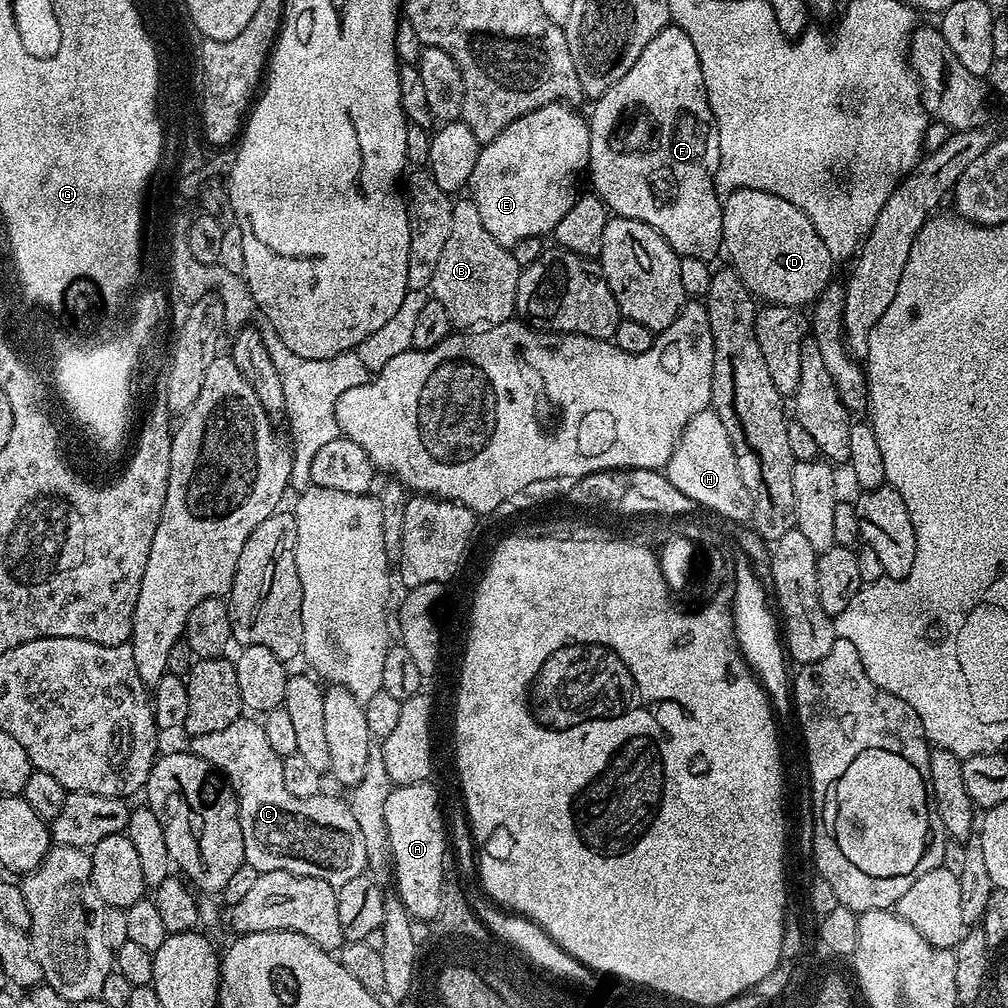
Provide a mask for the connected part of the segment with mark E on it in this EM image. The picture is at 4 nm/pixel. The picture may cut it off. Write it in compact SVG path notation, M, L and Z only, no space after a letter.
M567 103L542 106L506 126L481 147L470 185L482 226L506 249L522 238L555 233L566 210L576 201L576 179L588 166L590 134L587 119Z

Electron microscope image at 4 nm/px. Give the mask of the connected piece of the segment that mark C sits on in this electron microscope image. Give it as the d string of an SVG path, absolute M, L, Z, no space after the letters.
M247 718L230 722L226 730L214 730L214 734L202 734L191 737L191 751L202 759L210 761L228 781L232 793L238 802L238 814L242 826L242 846L244 847L244 863L259 873L282 870L299 876L322 878L322 882L330 882L339 886L350 882L350 878L365 875L368 868L366 845L362 843L362 830L358 830L358 821L350 811L347 803L336 796L321 794L314 798L294 798L282 786L282 757L274 754L264 733L263 723Z

